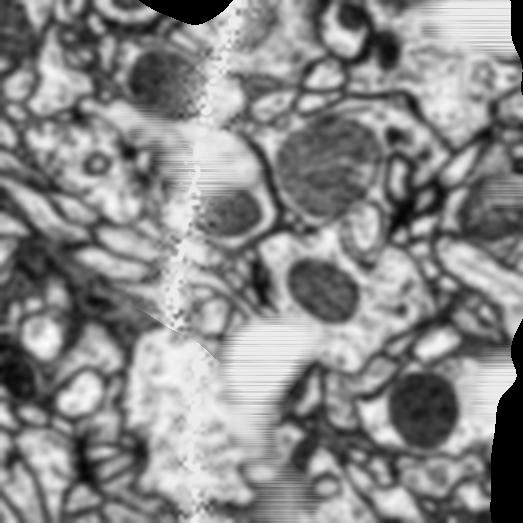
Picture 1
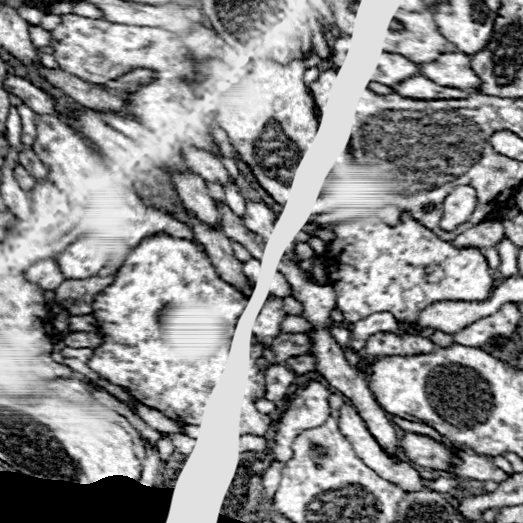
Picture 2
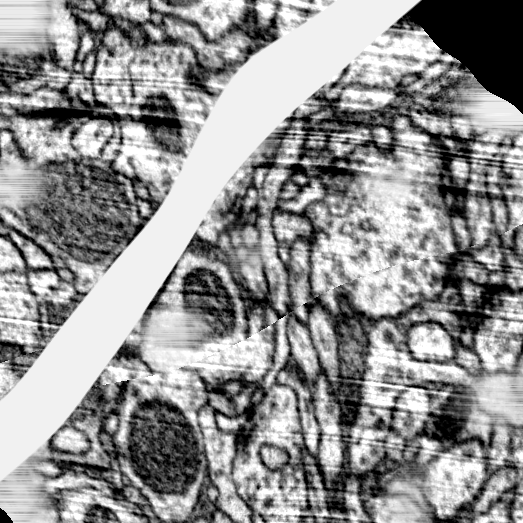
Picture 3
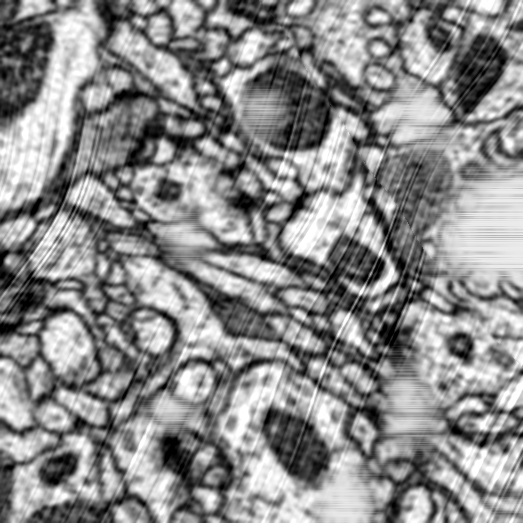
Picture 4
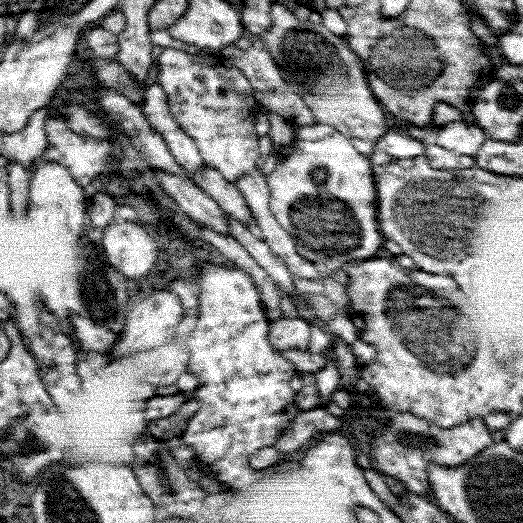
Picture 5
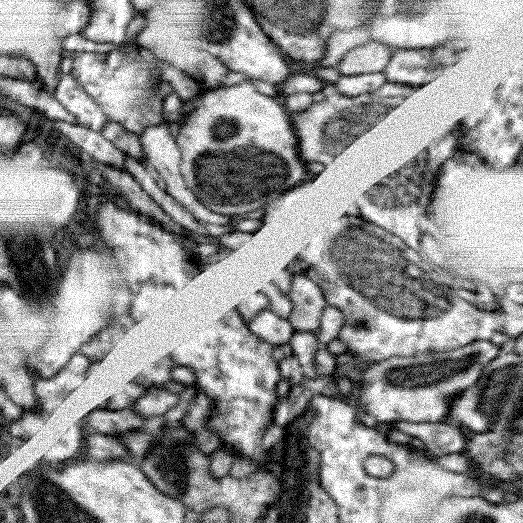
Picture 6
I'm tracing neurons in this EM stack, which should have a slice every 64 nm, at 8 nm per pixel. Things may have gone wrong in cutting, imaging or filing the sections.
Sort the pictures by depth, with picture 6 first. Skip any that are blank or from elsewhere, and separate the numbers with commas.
6, 5, 1, 3, 2, 4

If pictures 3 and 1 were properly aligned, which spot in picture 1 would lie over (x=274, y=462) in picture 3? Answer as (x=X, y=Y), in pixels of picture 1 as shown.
(x=91, y=163)

